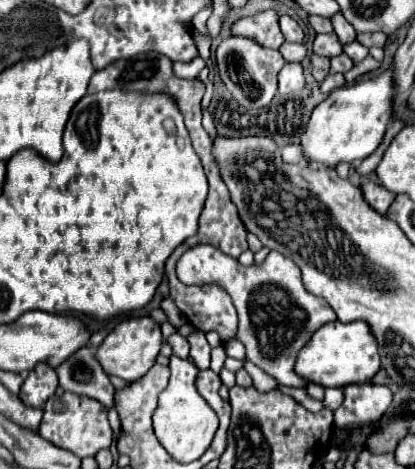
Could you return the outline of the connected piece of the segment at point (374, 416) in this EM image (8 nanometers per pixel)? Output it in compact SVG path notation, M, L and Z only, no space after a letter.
M347 384L343 388L345 400L335 410L335 426L347 426L353 422L373 422L385 414L387 406L391 404L393 392L381 384Z

